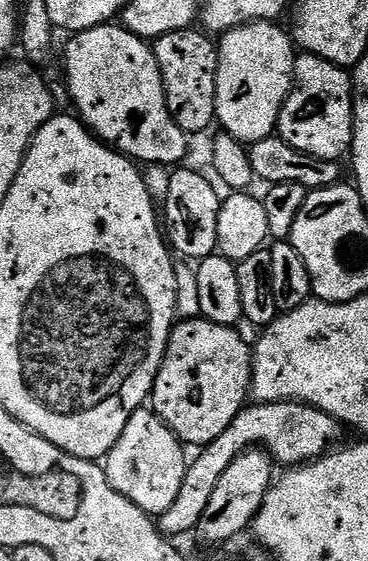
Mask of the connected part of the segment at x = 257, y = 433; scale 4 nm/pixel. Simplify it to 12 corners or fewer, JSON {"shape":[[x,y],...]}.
{"shape":[[298,400],[250,403],[186,467],[159,517],[196,533],[223,470],[263,446],[300,466],[340,445],[343,425]]}

